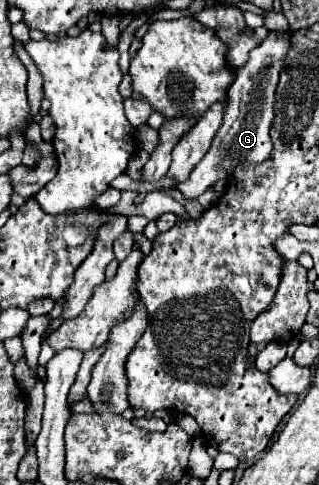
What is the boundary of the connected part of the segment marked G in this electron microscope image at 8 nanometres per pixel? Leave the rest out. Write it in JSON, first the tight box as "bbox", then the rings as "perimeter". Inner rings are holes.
{"bbox":[177,33,291,201],"perimeter":[[[269,33],[267,39],[257,49],[251,51],[247,65],[243,65],[237,71],[235,83],[227,91],[229,107],[225,111],[223,125],[211,143],[211,149],[201,159],[201,163],[197,163],[197,167],[191,171],[187,183],[181,183],[177,187],[185,199],[195,201],[201,193],[207,191],[207,187],[211,187],[217,181],[233,175],[239,161],[261,163],[271,155],[273,143],[269,137],[269,129],[271,129],[271,121],[273,121],[275,89],[277,89],[279,71],[283,67],[283,61],[285,61],[289,47],[291,47],[289,33],[283,33],[283,35]]]}

